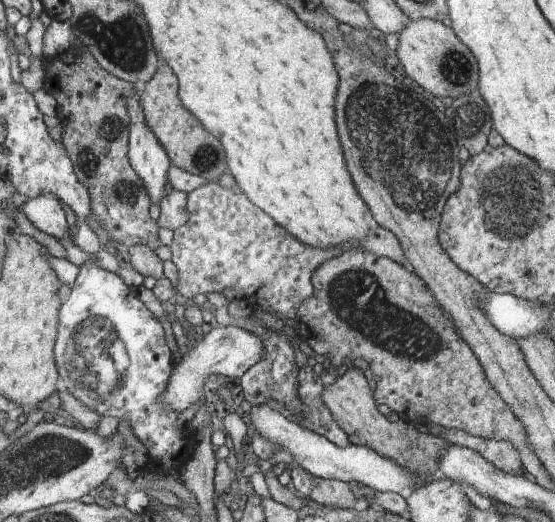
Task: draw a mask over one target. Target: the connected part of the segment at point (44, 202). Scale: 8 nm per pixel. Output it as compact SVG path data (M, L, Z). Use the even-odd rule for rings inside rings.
M40 194L28 199L23 212L39 231L57 240L73 235L74 231L67 224L61 202L53 194Z

